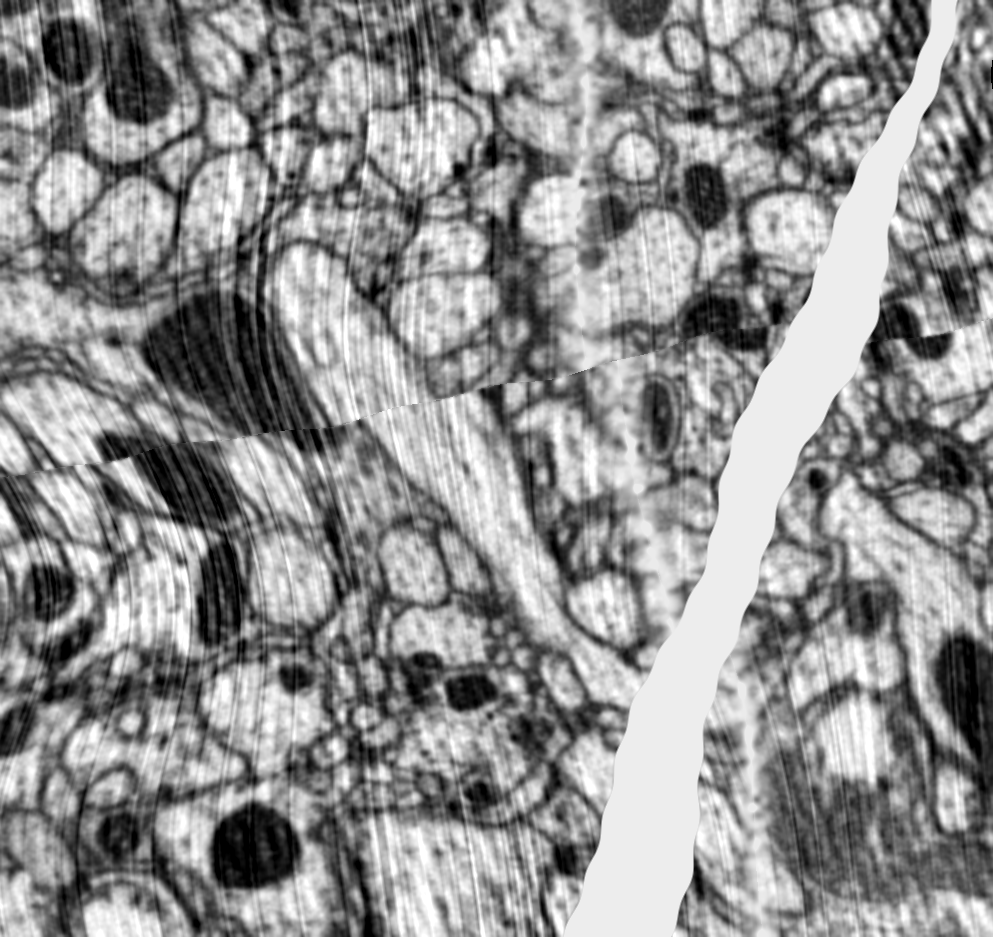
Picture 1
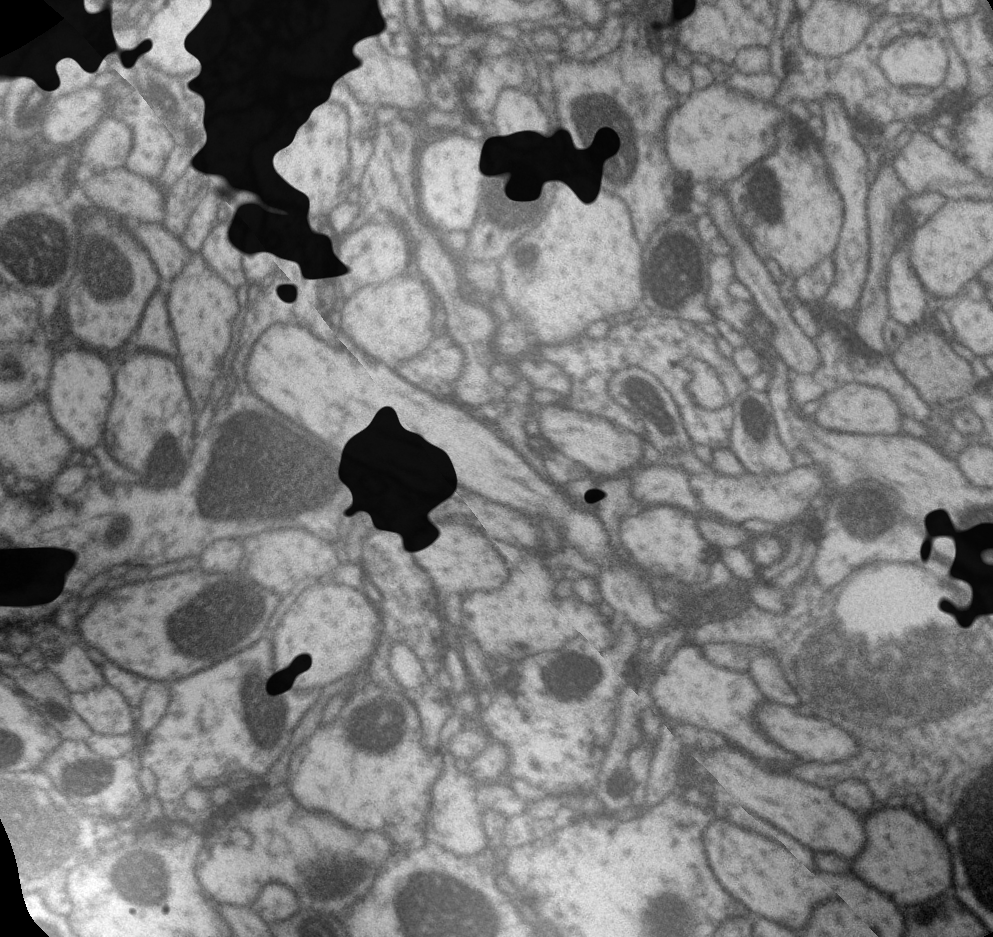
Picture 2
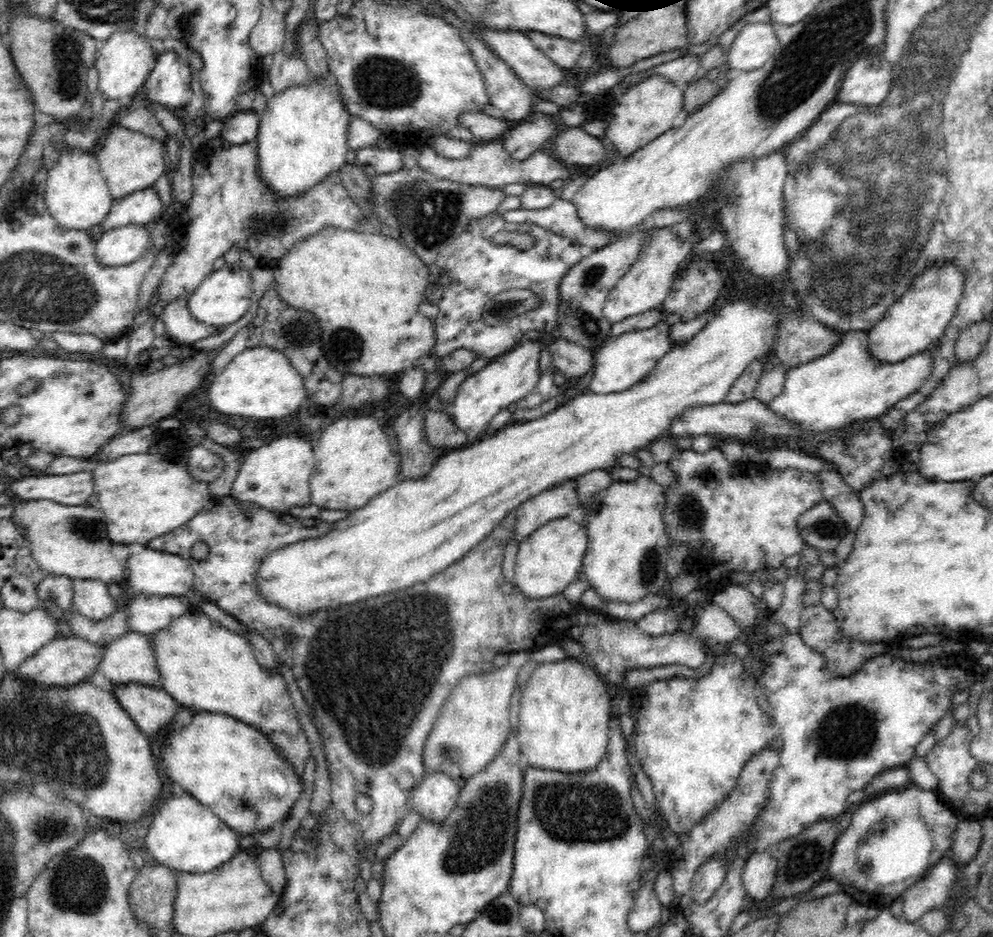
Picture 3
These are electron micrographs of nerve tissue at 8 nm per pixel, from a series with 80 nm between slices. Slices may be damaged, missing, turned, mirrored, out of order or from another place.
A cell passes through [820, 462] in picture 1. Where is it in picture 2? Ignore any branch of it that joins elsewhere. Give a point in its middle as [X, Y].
[754, 442]

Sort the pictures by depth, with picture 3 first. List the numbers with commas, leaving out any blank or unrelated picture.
3, 1, 2

